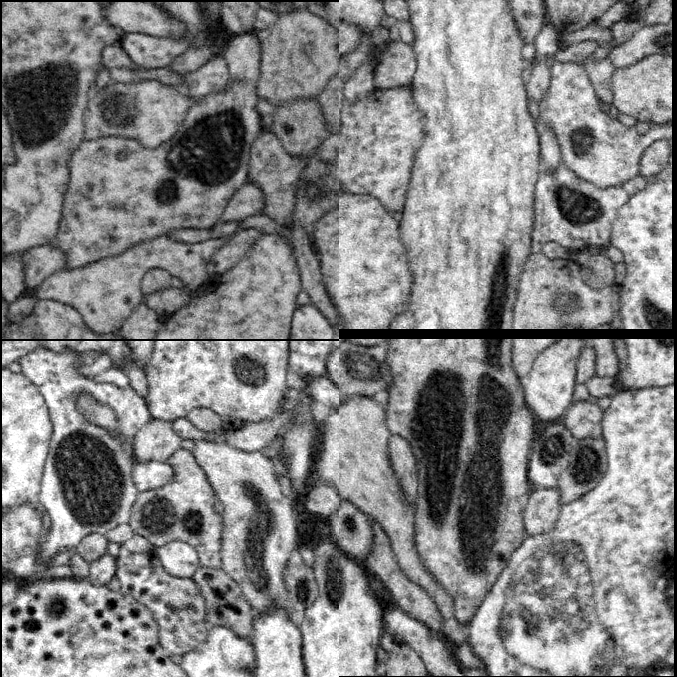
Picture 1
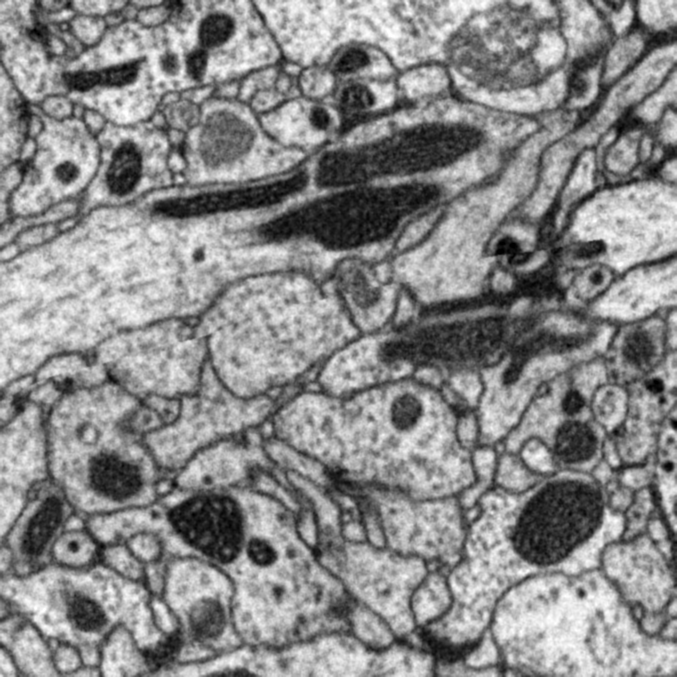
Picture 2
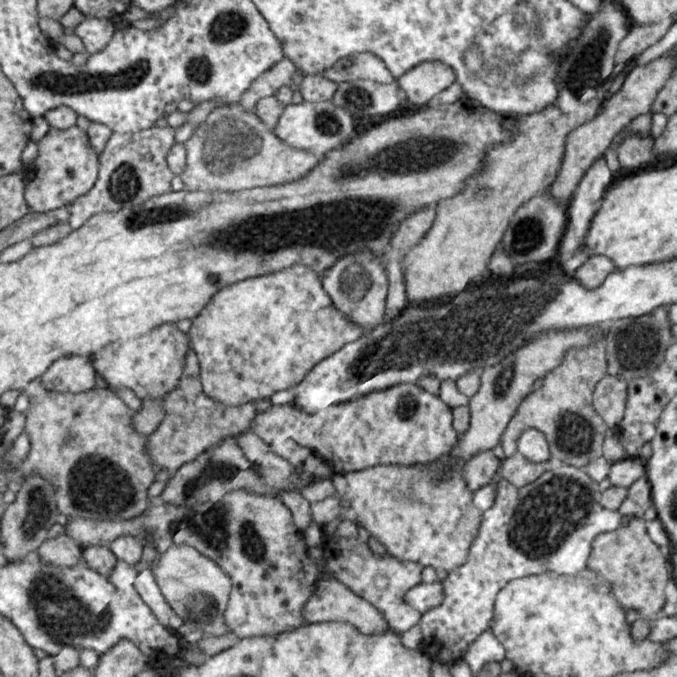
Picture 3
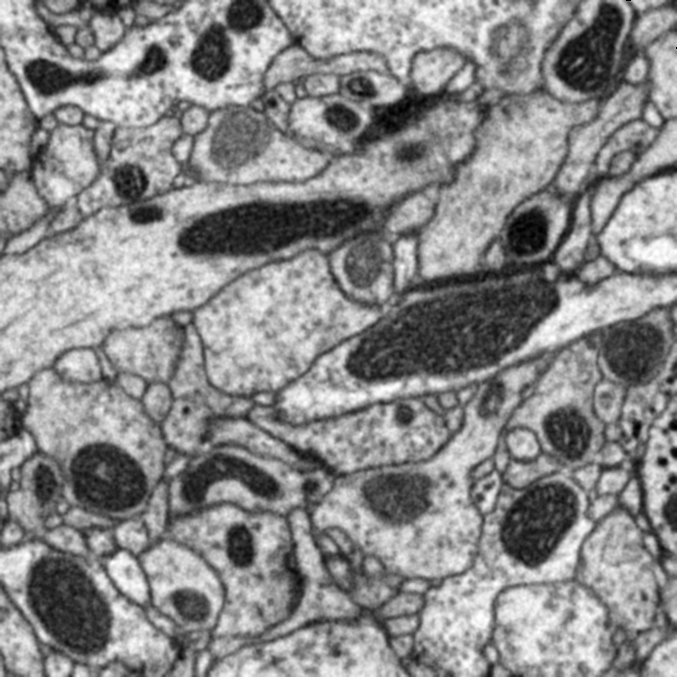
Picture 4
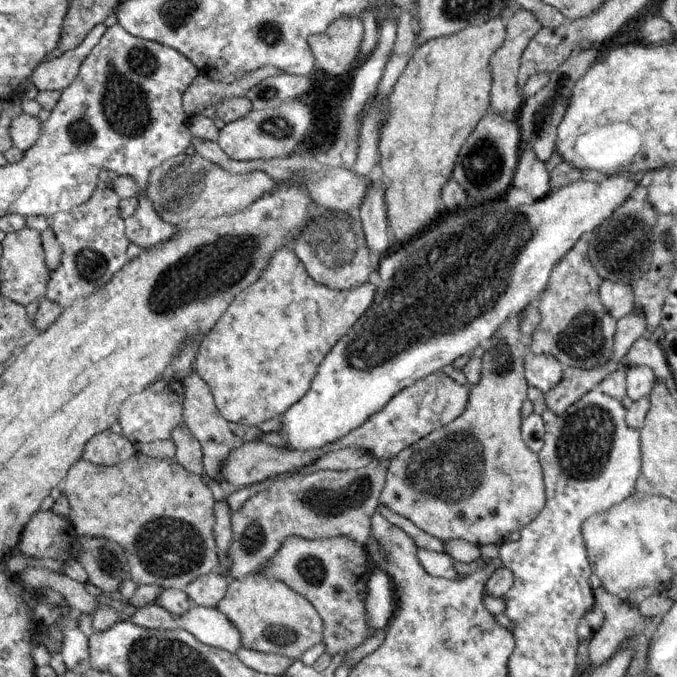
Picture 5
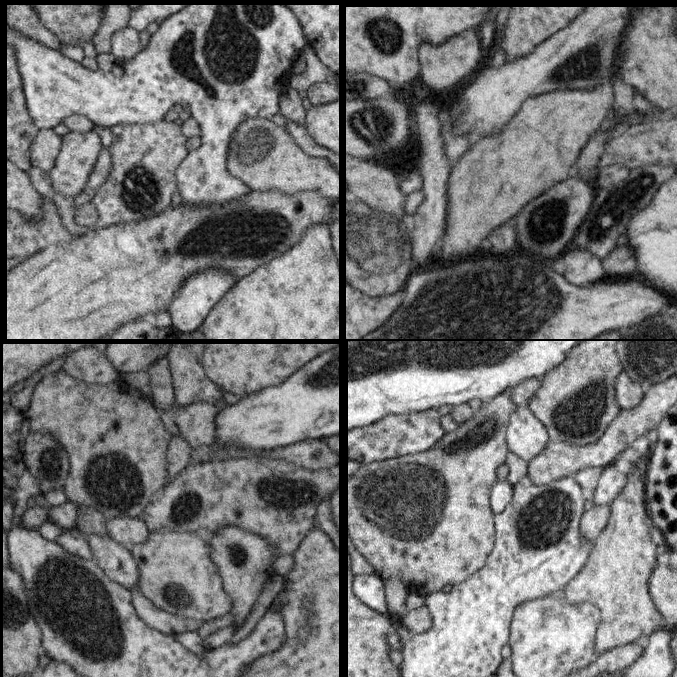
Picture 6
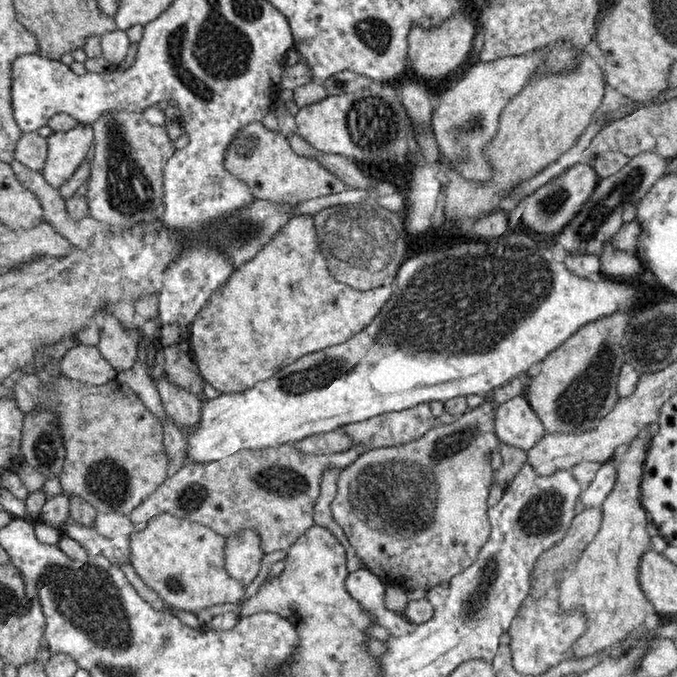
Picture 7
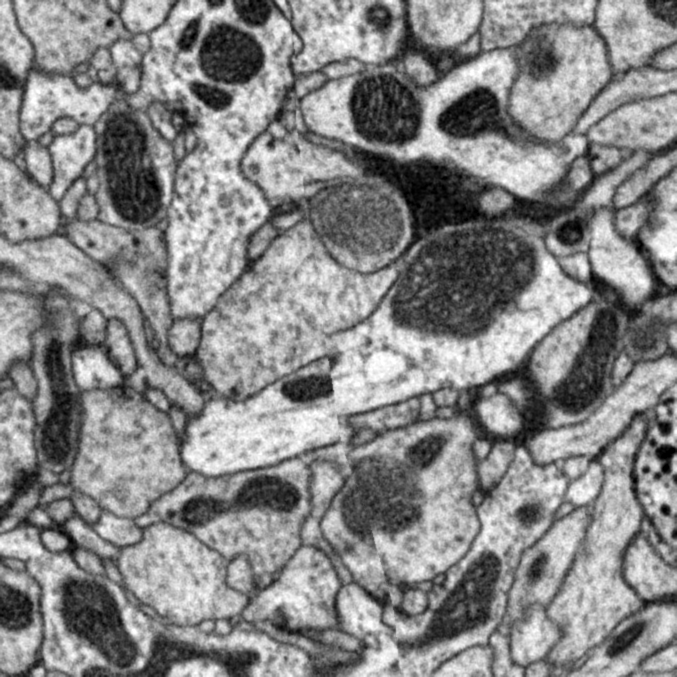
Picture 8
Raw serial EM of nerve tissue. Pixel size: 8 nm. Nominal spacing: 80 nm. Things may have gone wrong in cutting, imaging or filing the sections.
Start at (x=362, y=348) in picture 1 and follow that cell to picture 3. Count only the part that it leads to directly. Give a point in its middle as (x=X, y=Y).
(x=356, y=284)

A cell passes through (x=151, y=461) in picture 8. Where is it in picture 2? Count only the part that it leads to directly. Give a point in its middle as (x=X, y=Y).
(x=101, y=468)

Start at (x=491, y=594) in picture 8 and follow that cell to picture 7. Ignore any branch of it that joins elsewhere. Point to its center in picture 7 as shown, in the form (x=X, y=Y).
(x=148, y=675)

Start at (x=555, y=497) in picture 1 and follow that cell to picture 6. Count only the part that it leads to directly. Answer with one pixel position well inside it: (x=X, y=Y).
(x=441, y=67)

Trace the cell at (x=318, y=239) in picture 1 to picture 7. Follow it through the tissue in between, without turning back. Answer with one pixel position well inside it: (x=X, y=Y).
(x=284, y=304)

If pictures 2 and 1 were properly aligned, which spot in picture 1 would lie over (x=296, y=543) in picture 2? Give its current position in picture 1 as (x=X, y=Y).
(x=165, y=219)

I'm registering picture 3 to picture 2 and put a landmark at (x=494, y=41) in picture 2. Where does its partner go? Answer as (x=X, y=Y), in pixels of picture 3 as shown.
(x=496, y=45)

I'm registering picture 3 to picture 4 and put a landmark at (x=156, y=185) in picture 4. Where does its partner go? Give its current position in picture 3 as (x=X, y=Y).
(x=150, y=191)

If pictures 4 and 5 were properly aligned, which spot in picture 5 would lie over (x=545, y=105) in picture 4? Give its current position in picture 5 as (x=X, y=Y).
(x=453, y=48)

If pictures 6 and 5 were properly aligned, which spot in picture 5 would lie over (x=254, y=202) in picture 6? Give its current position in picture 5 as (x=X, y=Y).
(x=205, y=237)

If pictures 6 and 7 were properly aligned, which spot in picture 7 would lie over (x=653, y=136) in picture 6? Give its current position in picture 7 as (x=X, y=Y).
(x=651, y=125)

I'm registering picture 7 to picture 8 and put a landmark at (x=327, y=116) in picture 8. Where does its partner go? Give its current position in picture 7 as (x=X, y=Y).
(x=324, y=130)

